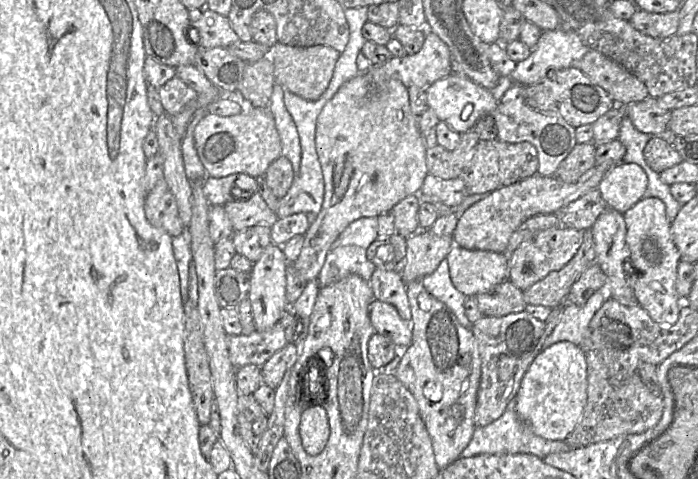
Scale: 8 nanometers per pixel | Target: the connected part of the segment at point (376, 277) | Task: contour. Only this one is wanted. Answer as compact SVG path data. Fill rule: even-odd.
M375 268L369 280L374 299L393 305L402 319L411 322L406 284L401 273Z

